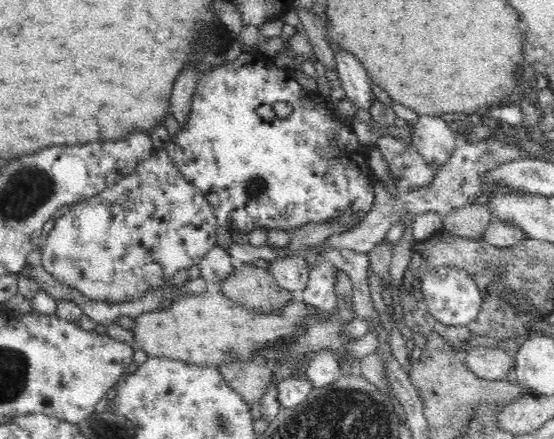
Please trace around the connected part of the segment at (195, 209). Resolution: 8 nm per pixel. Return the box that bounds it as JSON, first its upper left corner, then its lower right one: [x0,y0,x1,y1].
[39,150,218,304]

